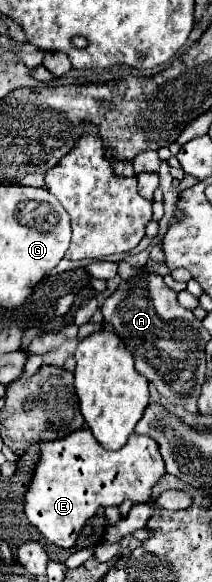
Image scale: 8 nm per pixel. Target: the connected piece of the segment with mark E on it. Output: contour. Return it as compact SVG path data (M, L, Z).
M81 428L61 440L43 442L41 460L35 468L33 482L25 494L25 516L51 544L61 546L61 548L71 548L77 540L79 530L97 512L99 506L119 506L127 498L137 504L149 502L153 486L157 484L157 480L161 480L163 474L165 474L165 464L161 460L157 442L151 436L131 434L129 442L123 448L111 452L111 450L101 448L101 444L97 444L89 428Z

